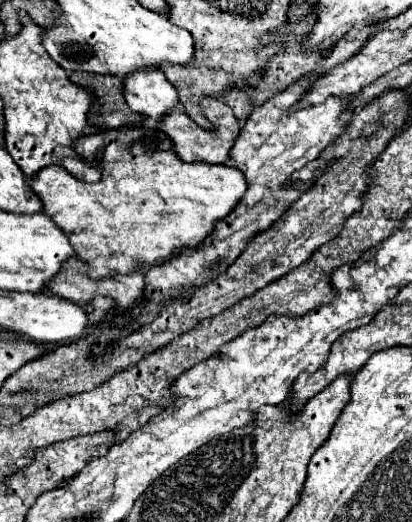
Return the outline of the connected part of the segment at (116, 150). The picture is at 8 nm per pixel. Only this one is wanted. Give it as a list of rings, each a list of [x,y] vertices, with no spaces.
[[[123,127],[121,131],[101,131],[101,133],[95,133],[95,135],[83,135],[83,137],[79,137],[73,143],[73,151],[77,155],[81,155],[81,159],[85,159],[85,163],[89,163],[89,165],[101,165],[101,181],[99,183],[77,181],[63,167],[45,167],[45,169],[41,169],[41,173],[37,171],[37,175],[33,179],[29,179],[27,183],[29,183],[29,189],[39,195],[39,199],[43,203],[43,213],[49,215],[61,227],[61,231],[65,231],[65,235],[67,235],[69,243],[73,245],[77,257],[87,263],[87,275],[89,277],[107,277],[107,275],[113,275],[113,273],[129,273],[133,269],[137,271],[137,269],[141,269],[141,265],[159,265],[159,263],[165,263],[165,261],[173,259],[173,255],[179,255],[181,249],[199,245],[207,235],[213,233],[215,221],[223,219],[239,203],[239,199],[247,191],[245,177],[235,167],[201,163],[201,161],[197,161],[197,163],[185,163],[185,161],[177,159],[173,147],[169,145],[169,139],[165,139],[165,135],[161,131],[155,131],[155,129],[149,129],[149,127]]]

